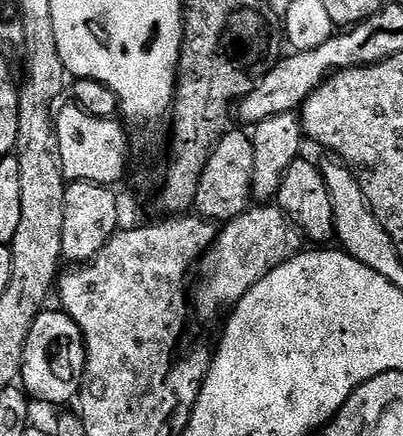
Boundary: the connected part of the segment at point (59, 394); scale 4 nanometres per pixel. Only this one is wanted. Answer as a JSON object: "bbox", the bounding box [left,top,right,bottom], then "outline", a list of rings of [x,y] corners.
{"bbox":[20,309,86,406],"outline":[[[45,309],[34,320],[30,334],[26,336],[24,363],[20,369],[23,389],[29,399],[49,402],[52,406],[60,406],[77,397],[80,393],[82,376],[86,368],[86,348],[84,337],[74,324],[74,320],[63,309]]]}

